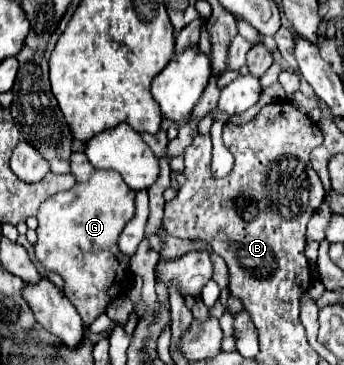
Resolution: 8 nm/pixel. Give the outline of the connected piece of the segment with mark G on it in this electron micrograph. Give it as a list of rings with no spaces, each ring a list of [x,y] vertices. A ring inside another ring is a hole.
[[[74,152],[72,156],[70,156],[70,174],[76,178],[76,184],[74,184],[74,188],[70,188],[70,190],[66,190],[66,192],[60,192],[60,194],[56,194],[54,198],[49,198],[39,208],[37,214],[37,220],[40,222],[40,226],[38,226],[38,242],[36,242],[36,246],[34,246],[34,250],[36,250],[36,258],[38,258],[38,262],[44,266],[44,268],[48,268],[48,270],[52,270],[52,272],[56,272],[56,274],[60,274],[62,276],[62,280],[64,280],[64,294],[68,296],[68,300],[74,304],[74,308],[78,310],[78,314],[80,314],[80,318],[82,318],[82,322],[84,322],[84,326],[90,326],[100,314],[104,314],[106,312],[106,308],[108,308],[108,304],[118,296],[118,294],[122,294],[122,292],[126,292],[128,288],[130,288],[130,284],[132,284],[132,272],[130,272],[130,256],[126,256],[126,254],[122,254],[120,252],[120,248],[118,248],[118,236],[122,234],[122,230],[124,230],[124,226],[126,226],[126,222],[134,216],[134,192],[130,192],[130,188],[126,188],[126,184],[124,184],[124,180],[122,180],[122,176],[118,176],[118,172],[110,172],[110,170],[98,170],[98,168],[92,168],[92,164],[88,162],[88,158],[86,158],[86,154],[84,152]]]

